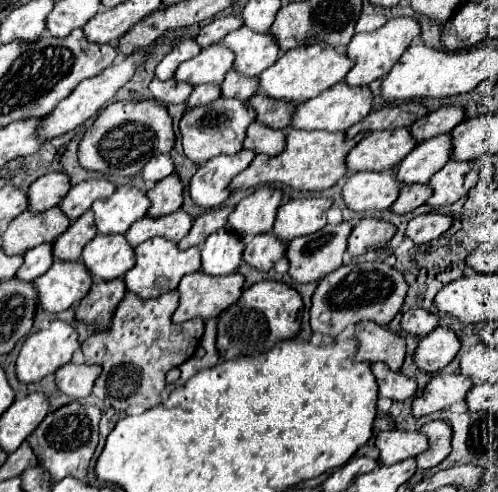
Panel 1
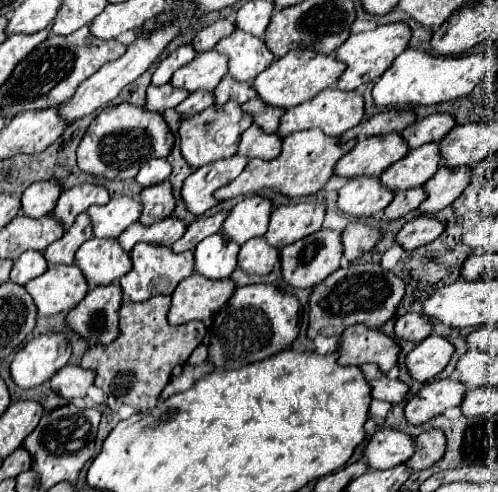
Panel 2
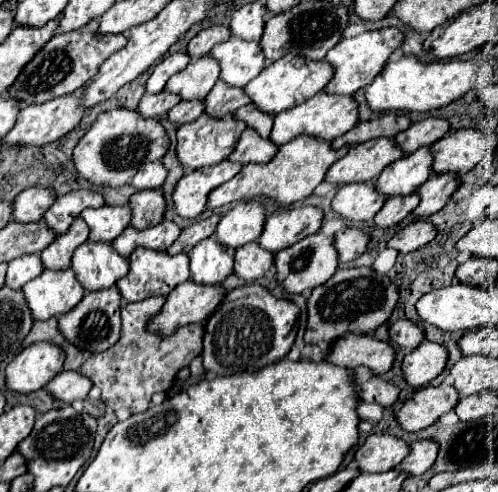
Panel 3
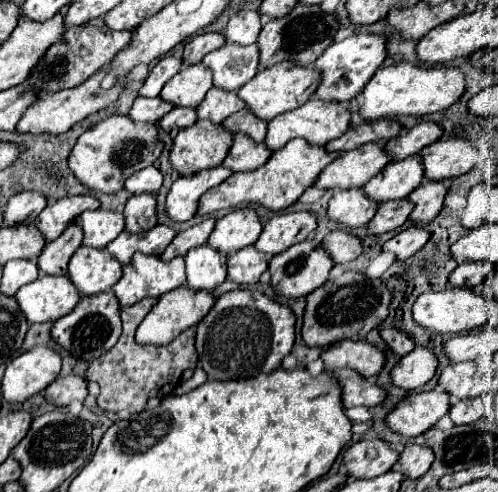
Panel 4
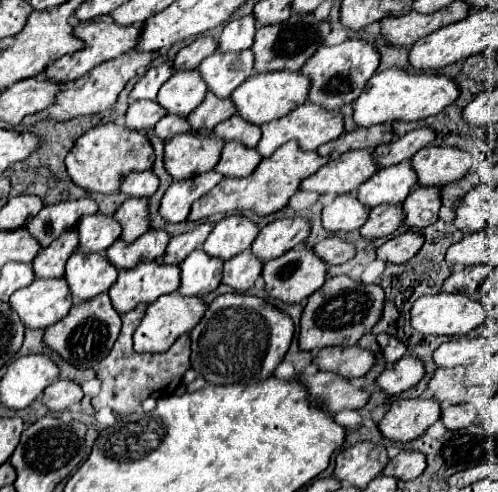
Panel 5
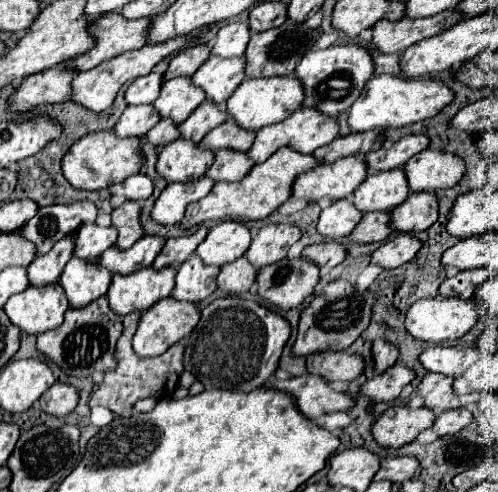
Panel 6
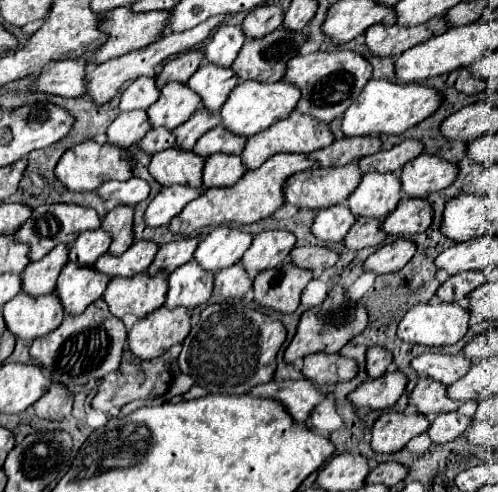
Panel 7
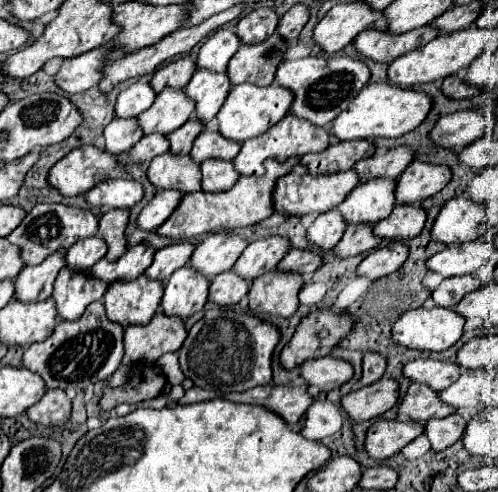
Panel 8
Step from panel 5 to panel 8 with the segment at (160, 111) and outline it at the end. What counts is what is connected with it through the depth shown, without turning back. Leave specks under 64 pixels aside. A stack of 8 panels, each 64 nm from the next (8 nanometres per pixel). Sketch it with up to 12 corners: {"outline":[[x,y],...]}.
{"outline":[[114,118],[104,128],[114,156],[142,138],[136,118]]}

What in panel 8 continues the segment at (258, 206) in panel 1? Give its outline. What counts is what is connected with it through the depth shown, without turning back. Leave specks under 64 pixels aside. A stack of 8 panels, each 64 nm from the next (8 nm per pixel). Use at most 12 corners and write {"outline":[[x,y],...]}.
{"outline":[[210,234],[188,266],[208,280],[234,266],[248,242]]}

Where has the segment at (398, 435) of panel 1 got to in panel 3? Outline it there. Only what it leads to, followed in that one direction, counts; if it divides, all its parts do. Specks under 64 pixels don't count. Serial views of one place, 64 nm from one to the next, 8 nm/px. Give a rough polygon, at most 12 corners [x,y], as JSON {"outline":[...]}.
{"outline":[[370,434],[354,452],[362,474],[388,472],[408,456],[404,440]]}

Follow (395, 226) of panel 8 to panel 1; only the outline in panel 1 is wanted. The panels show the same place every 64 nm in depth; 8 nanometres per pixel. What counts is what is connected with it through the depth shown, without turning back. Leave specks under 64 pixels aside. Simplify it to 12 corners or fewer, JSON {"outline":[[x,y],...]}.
{"outline":[[450,160],[428,182],[432,210],[476,184],[480,162]]}

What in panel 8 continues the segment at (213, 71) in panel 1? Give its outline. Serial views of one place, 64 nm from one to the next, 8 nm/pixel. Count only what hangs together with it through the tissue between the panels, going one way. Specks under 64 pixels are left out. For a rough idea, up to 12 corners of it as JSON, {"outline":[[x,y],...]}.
{"outline":[[166,88],[138,116],[144,136],[180,128],[194,104]]}

